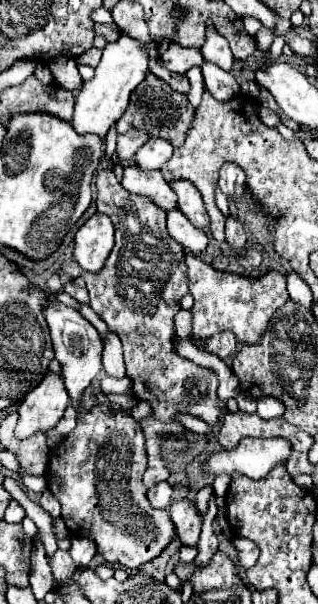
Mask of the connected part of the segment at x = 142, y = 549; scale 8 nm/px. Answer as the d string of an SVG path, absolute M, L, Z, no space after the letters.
M101 404L101 406L93 406L91 410L83 410L77 414L77 426L75 430L71 430L51 452L49 452L49 466L47 466L47 484L49 484L49 490L51 494L61 502L61 518L65 520L71 536L85 536L85 538L91 538L95 544L97 544L97 550L99 554L109 562L109 564L121 564L125 568L139 568L141 564L153 560L155 556L159 556L159 552L169 544L171 536L175 534L175 526L169 518L169 514L165 510L153 510L151 504L147 502L147 488L143 486L141 482L141 476L147 468L147 456L145 456L145 438L143 438L143 430L139 426L139 422L135 422L127 412L119 412L107 404Z

